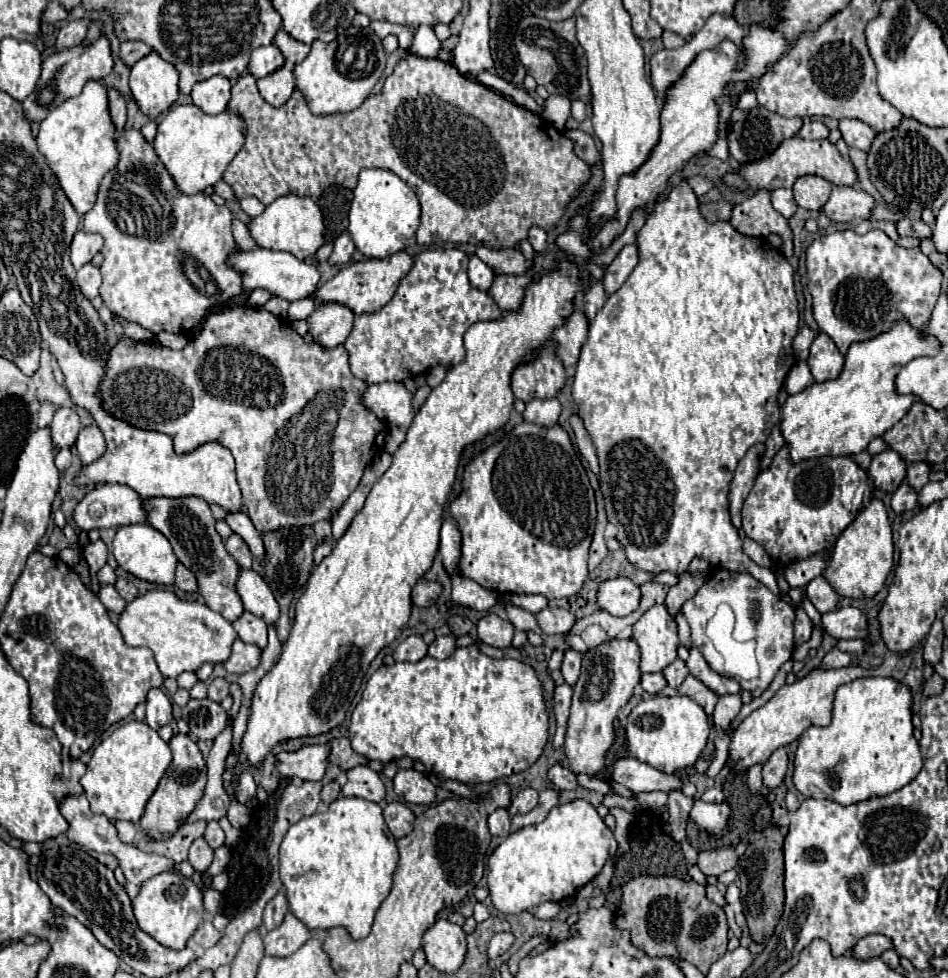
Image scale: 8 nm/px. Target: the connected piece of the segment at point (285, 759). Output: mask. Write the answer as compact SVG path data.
M306 746L298 752L278 754L278 772L286 778L318 782L330 766L330 746Z

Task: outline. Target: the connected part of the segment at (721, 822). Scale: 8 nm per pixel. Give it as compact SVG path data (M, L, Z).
M696 800L694 802L694 808L690 812L690 818L700 826L704 828L706 832L718 836L722 834L722 830L726 828L726 822L728 822L728 816L730 816L730 808L728 804L708 804L708 802L702 802L702 800Z

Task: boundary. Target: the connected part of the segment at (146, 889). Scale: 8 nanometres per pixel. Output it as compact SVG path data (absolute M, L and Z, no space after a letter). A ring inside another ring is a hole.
M174 872L156 874L148 882L144 882L140 894L132 900L138 926L154 940L158 940L162 946L172 950L184 950L186 942L192 938L196 928L204 920L202 894L204 894L202 888L194 884L192 878L186 878Z

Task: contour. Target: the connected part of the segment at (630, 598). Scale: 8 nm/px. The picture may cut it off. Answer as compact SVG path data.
M628 578L606 580L598 588L598 606L612 616L628 616L640 604L640 586Z

